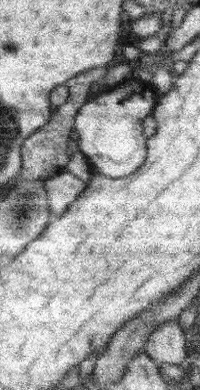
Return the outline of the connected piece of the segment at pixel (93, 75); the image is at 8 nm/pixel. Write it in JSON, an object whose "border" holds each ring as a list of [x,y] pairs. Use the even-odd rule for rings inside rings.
{"border":[[[106,67],[93,69],[86,73],[79,73],[65,83],[69,90],[68,100],[64,102],[63,106],[58,107],[50,121],[40,127],[34,134],[24,139],[20,158],[22,170],[19,171],[18,178],[27,182],[38,181],[39,179],[46,180],[65,170],[69,161],[69,156],[66,153],[68,152],[68,140],[70,139],[70,132],[72,132],[75,125],[76,114],[79,108],[88,100],[90,86],[100,80],[104,80],[107,72]]]}

